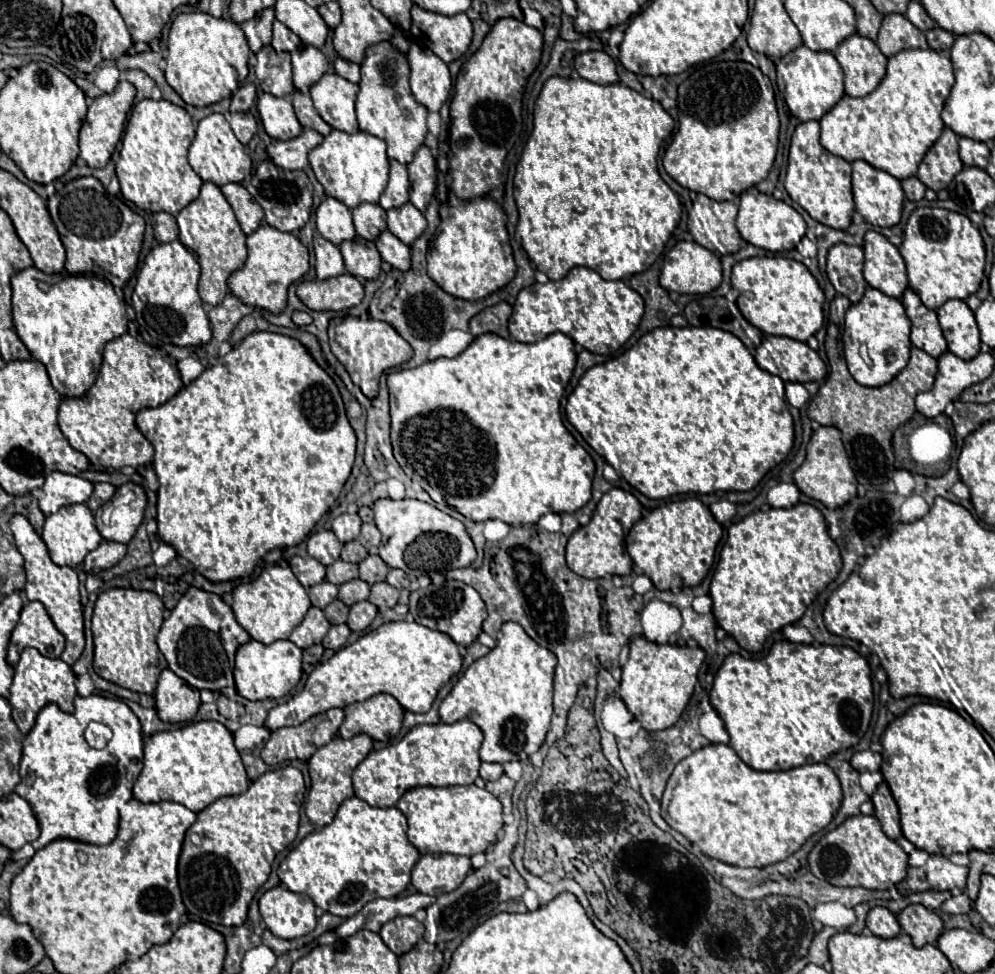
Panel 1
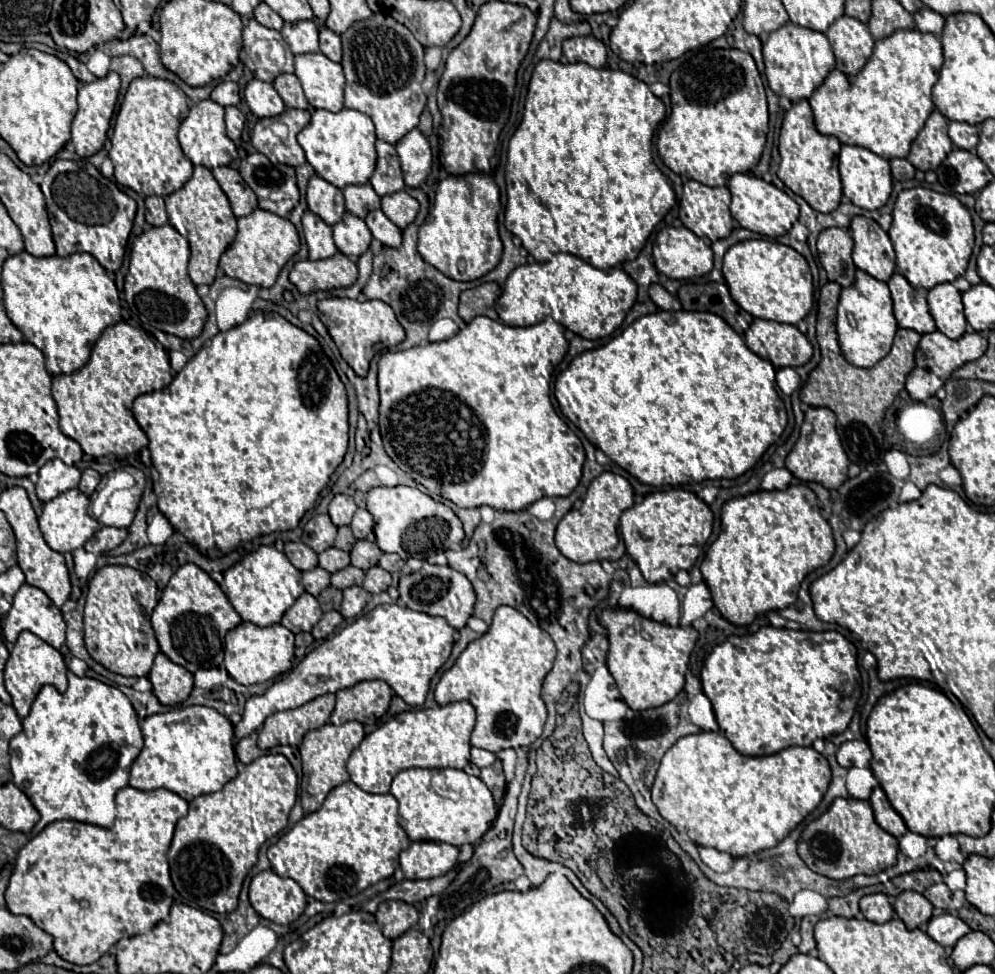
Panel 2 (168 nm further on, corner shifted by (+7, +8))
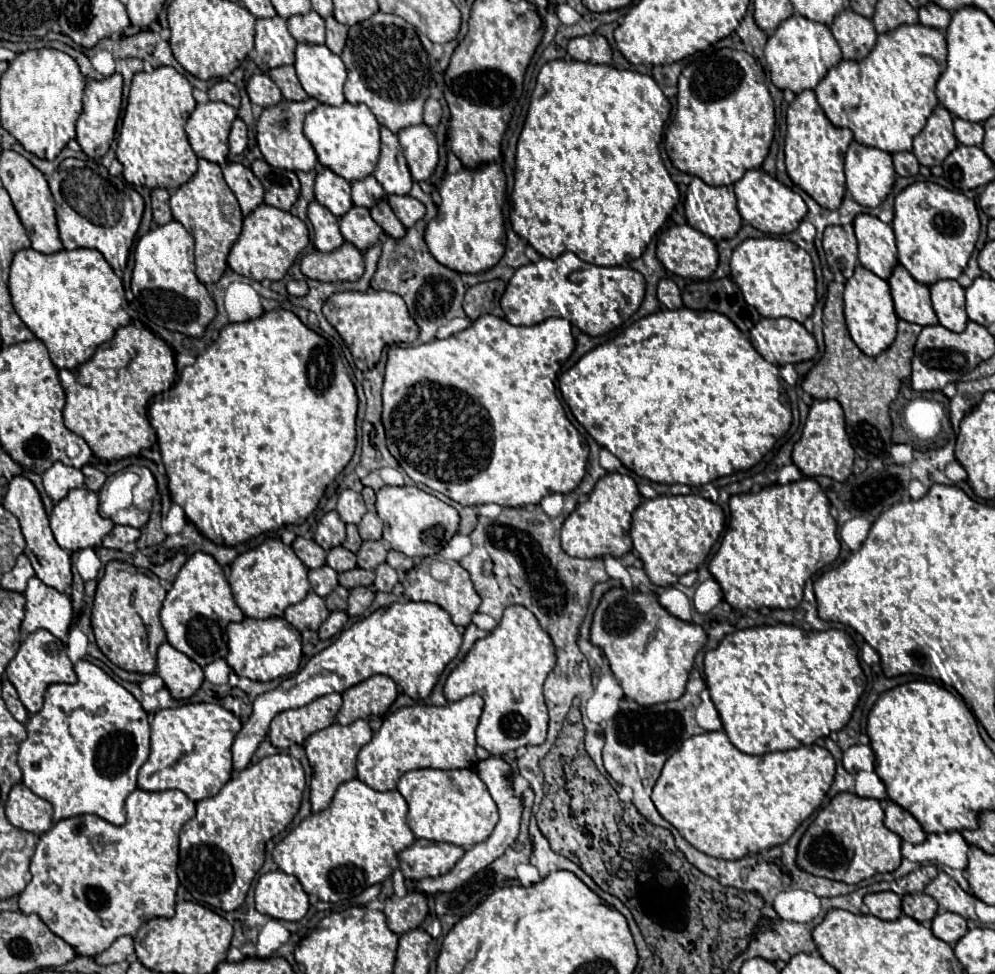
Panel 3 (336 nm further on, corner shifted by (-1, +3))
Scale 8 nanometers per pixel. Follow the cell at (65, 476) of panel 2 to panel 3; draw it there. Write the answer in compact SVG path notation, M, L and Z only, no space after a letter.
M55 462L43 474L45 492L53 502L63 500L69 494L69 490L73 490L73 488L83 488L83 482L85 482L85 476L81 470L77 470L73 466L65 466L61 462Z

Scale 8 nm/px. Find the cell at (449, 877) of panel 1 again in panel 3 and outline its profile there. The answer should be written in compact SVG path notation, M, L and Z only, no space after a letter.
M417 840L399 854L399 868L407 880L423 880L425 876L443 876L461 860L465 850L447 842Z

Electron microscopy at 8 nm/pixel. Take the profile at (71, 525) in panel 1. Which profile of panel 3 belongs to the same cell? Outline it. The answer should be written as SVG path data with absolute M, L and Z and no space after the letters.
M87 488L71 490L67 494L67 498L63 498L59 504L55 504L49 520L51 520L51 530L53 530L57 544L69 552L77 552L83 548L99 548L103 536L109 534L109 530L115 526L111 520L99 516L97 494Z

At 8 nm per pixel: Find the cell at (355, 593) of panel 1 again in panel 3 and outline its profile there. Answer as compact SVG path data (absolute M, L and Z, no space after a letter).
M353 568L347 572L339 574L339 584L347 590L357 588L357 586L371 586L375 580L375 572L373 570L363 570L363 568Z

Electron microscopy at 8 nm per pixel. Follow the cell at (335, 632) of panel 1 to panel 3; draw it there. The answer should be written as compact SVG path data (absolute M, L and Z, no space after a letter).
M331 612L331 616L321 624L321 628L317 630L317 634L319 634L319 638L321 640L329 640L329 638L333 638L333 636L337 636L341 630L343 630L343 626L347 624L347 614L345 612Z

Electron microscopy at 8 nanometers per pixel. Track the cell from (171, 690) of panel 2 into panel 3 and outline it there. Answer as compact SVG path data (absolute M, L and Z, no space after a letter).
M169 642L159 646L155 674L165 682L175 700L191 698L203 684L203 670Z

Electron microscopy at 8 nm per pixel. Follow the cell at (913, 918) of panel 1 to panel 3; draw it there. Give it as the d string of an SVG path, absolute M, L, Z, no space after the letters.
M923 892L903 896L901 908L903 908L903 914L911 916L917 922L931 922L933 916L937 914L937 902Z

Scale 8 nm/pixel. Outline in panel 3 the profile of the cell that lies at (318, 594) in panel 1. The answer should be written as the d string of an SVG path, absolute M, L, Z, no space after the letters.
M321 566L317 570L309 570L309 582L315 594L325 598L337 586L337 572L329 566Z

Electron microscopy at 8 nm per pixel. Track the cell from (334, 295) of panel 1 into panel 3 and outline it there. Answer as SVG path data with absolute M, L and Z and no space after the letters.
M345 242L333 252L311 252L301 260L301 272L311 280L321 282L357 282L363 272L361 252Z

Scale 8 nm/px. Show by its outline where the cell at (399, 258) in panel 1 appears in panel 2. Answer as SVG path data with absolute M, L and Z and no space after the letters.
M381 209L369 211L369 215L365 217L365 223L371 229L373 237L379 239L383 245L387 245L387 247L401 245L401 229L395 223L391 223Z

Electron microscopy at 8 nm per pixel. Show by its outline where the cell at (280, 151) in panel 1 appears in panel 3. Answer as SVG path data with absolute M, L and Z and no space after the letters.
M309 98L305 102L291 102L283 100L279 106L265 108L263 114L257 120L257 144L263 154L263 158L275 166L275 168L285 168L285 170L315 170L317 168L317 154L311 146L311 142L303 136L303 122L313 108L317 108L317 100Z

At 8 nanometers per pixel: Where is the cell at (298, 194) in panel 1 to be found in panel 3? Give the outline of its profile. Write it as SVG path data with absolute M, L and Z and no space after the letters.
M263 158L251 164L253 174L265 188L265 204L289 212L299 198L299 180L291 170L279 170L269 166Z

